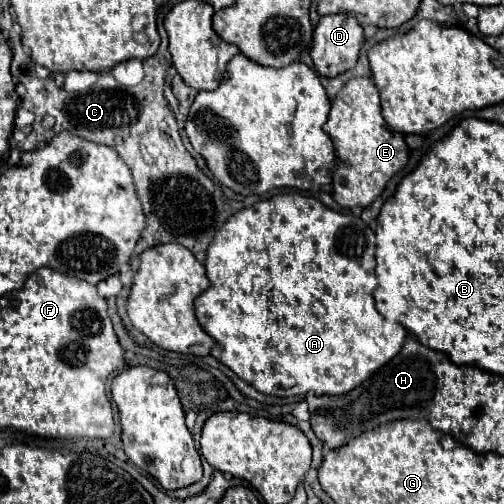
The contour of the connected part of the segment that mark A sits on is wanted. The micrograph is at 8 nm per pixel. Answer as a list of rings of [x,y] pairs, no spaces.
[[[297,192],[289,194],[277,194],[269,200],[257,202],[237,214],[233,214],[223,228],[215,234],[209,250],[207,250],[207,278],[209,278],[209,288],[195,300],[195,314],[203,330],[217,340],[217,346],[211,350],[211,354],[231,368],[241,380],[249,382],[263,394],[273,394],[273,396],[303,396],[307,392],[319,394],[319,396],[333,396],[333,394],[347,394],[351,388],[357,388],[371,372],[377,372],[403,348],[403,340],[407,340],[407,330],[401,324],[391,324],[387,322],[375,308],[373,302],[373,278],[375,278],[375,232],[359,218],[353,214],[341,214],[331,208],[327,208],[323,202],[317,198],[307,198]]]

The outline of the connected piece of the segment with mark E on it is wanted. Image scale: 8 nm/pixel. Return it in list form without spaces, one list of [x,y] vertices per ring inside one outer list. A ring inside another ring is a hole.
[[[351,78],[331,102],[329,120],[323,130],[331,136],[339,154],[339,166],[333,172],[333,198],[349,210],[371,206],[389,180],[409,164],[409,146],[399,132],[391,132],[381,116],[379,92],[371,78]]]

